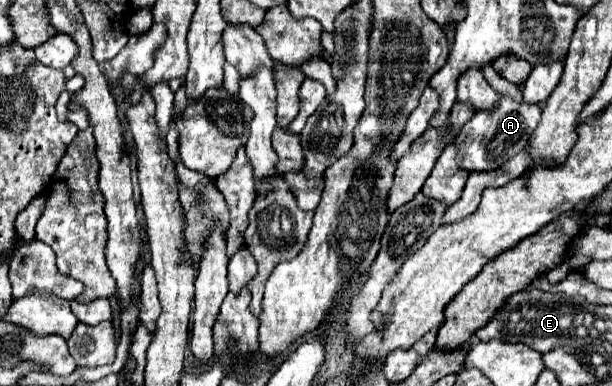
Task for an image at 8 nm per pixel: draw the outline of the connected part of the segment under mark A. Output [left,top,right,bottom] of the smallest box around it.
[454,96,542,172]

